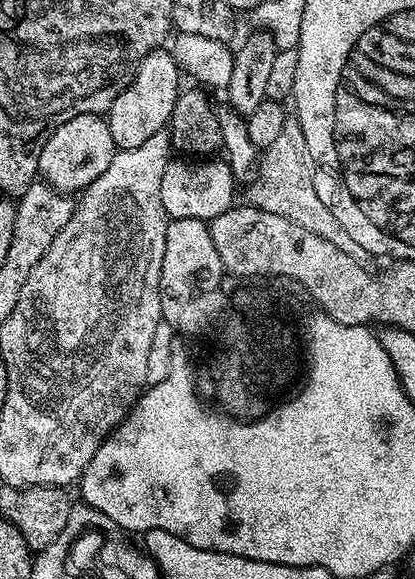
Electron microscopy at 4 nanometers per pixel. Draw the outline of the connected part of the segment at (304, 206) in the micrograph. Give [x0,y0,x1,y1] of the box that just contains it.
[245,117,367,262]

